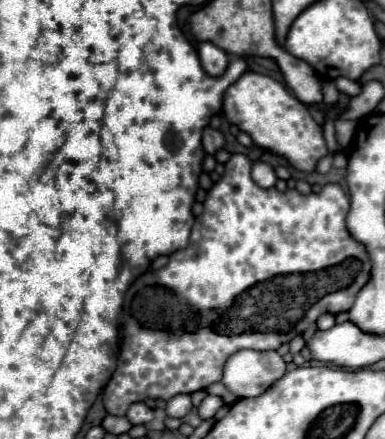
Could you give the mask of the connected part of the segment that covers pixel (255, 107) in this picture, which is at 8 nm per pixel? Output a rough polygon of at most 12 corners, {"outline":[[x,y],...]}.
{"outline":[[243,73],[229,123],[303,173],[327,155],[321,125],[279,81]]}

